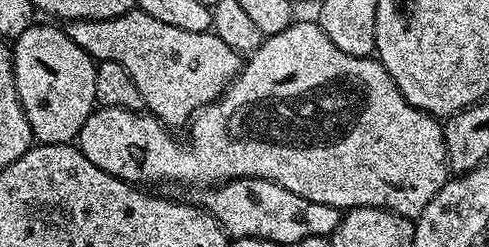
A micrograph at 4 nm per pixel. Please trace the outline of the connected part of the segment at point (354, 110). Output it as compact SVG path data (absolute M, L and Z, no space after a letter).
M296 20L282 32L267 35L264 42L243 63L240 73L227 86L224 93L215 102L210 103L209 106L203 106L201 110L197 110L192 115L191 126L192 139L189 140L188 146L183 146L172 135L175 133L170 132L169 127L150 113L100 106L93 109L86 124L82 124L78 148L84 153L86 160L90 160L90 164L102 168L102 172L120 178L123 182L133 184L181 182L184 186L208 188L213 184L228 182L231 178L265 178L271 182L282 184L282 188L286 188L290 192L298 192L298 196L306 196L306 200L314 200L318 204L330 204L341 212L347 212L354 206L383 206L386 210L401 214L403 218L413 220L419 216L422 208L426 208L426 204L430 204L430 200L434 200L436 193L444 187L444 183L450 177L443 125L432 115L414 108L404 99L398 84L394 84L390 72L386 72L386 68L379 60L372 56L367 58L350 56L346 52L342 52L342 48L334 48L330 36L326 36L326 32L322 32L322 28L315 21L300 22L300 20Z

